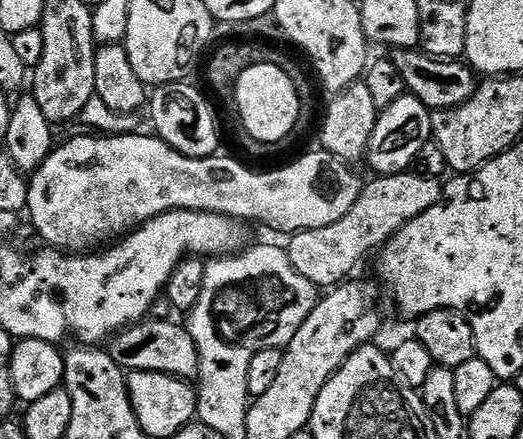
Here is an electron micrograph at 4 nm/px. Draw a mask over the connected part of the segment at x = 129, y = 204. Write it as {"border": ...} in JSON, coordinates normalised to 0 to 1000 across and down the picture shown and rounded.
{"border":[[[170,308],[174,312],[140,312],[126,330],[111,328],[98,353],[73,385],[54,405],[55,433],[52,435],[52,494],[63,501],[63,513],[71,519],[71,531],[80,540],[88,560],[119,569],[126,576],[166,576],[184,569],[187,563],[207,560],[239,538],[241,531],[252,531],[268,513],[302,494],[314,485],[327,483],[329,476],[363,476],[375,485],[423,485],[430,494],[444,494],[463,508],[476,503],[493,503],[499,513],[509,513],[514,522],[532,522],[543,535],[574,531],[577,522],[600,522],[602,517],[625,517],[641,508],[641,499],[656,499],[671,472],[679,472],[679,453],[686,453],[694,428],[694,412],[688,412],[673,394],[669,378],[658,367],[648,367],[641,353],[620,344],[606,349],[583,349],[570,367],[560,367],[554,376],[545,376],[539,385],[522,385],[516,394],[489,394],[484,385],[474,385],[461,367],[451,367],[446,358],[423,358],[409,353],[405,358],[359,358],[342,344],[335,344],[321,326],[310,321],[298,308],[287,312],[266,312],[268,308]]]}

